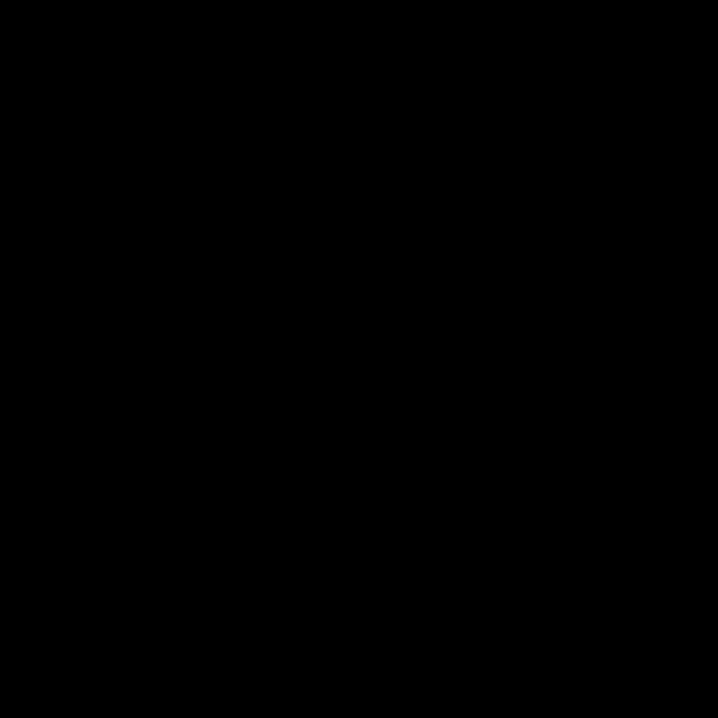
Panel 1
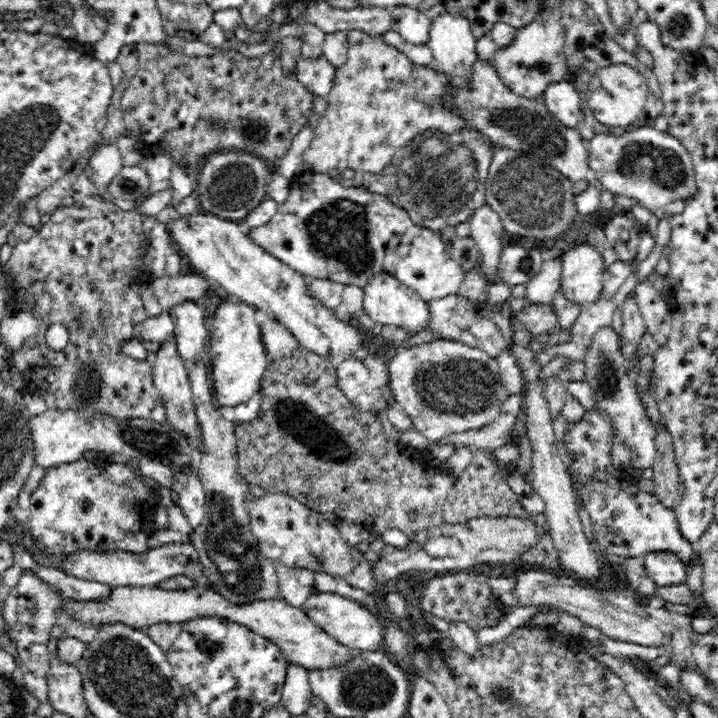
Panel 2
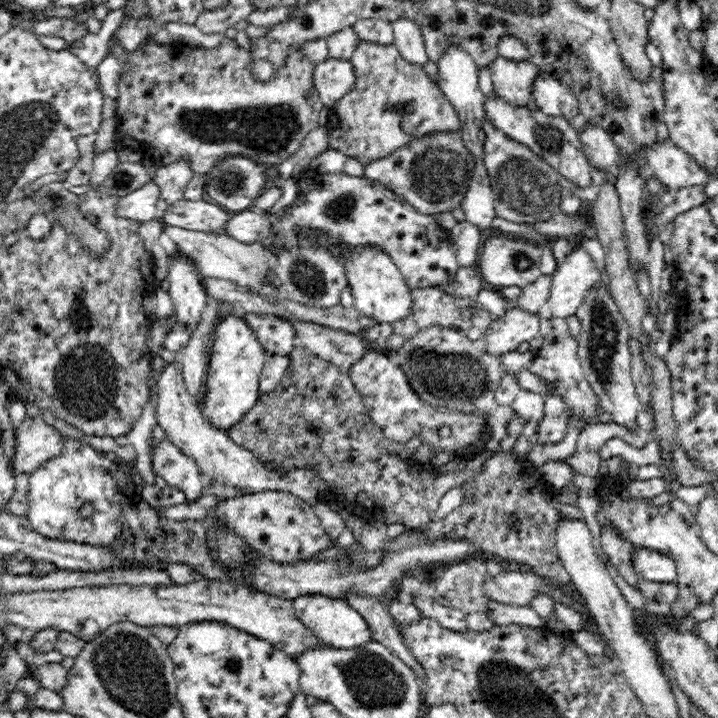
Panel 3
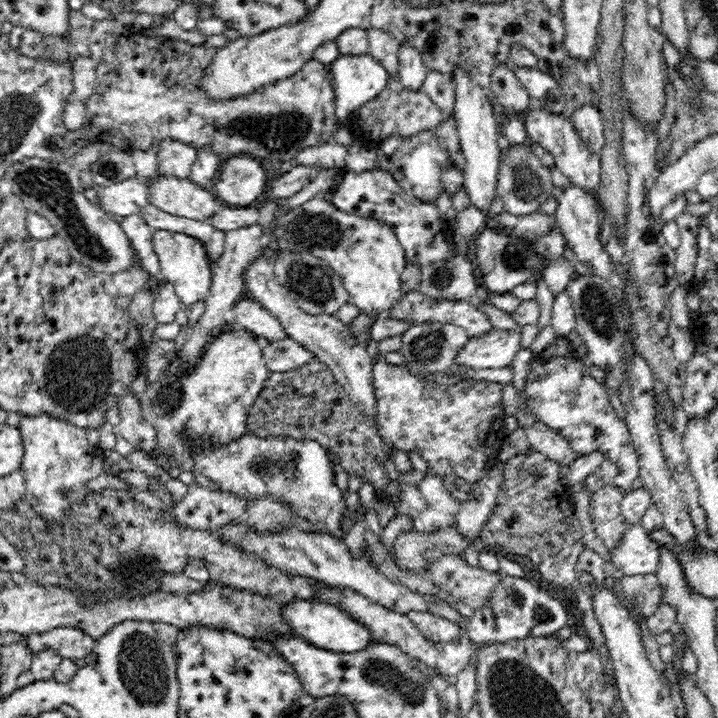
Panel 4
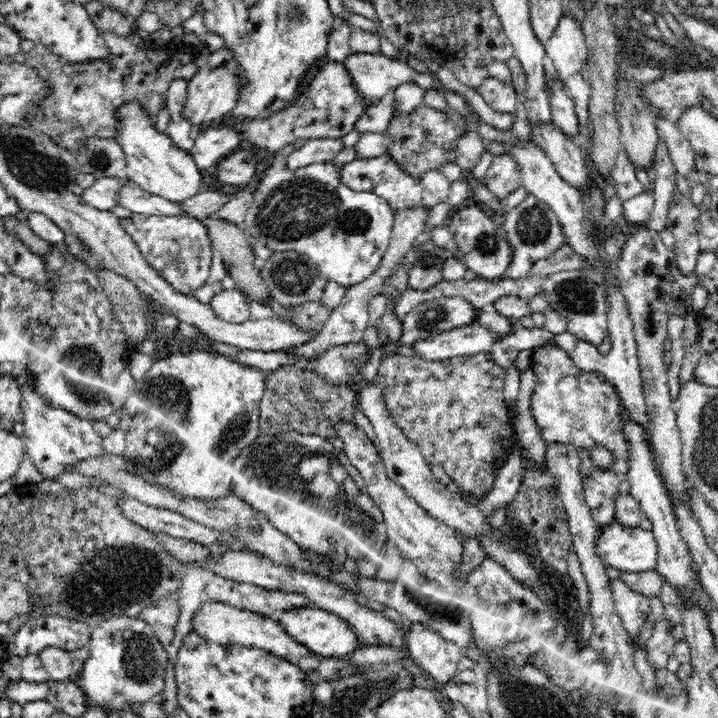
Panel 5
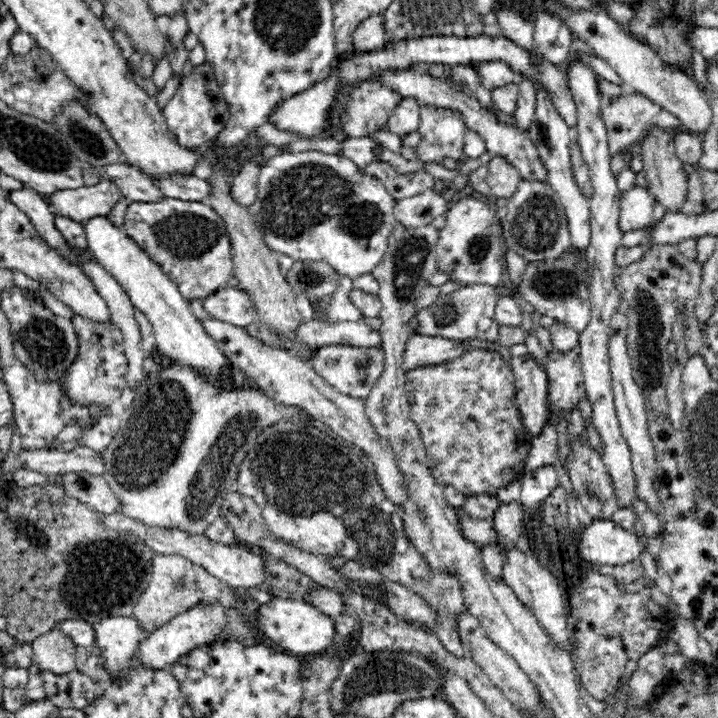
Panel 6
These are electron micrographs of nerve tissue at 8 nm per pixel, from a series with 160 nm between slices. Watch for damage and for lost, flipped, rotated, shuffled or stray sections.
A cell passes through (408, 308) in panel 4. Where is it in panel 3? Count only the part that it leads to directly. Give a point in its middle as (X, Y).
(435, 309)

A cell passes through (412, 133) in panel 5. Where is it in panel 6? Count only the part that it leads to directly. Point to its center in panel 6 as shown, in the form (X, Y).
(442, 131)

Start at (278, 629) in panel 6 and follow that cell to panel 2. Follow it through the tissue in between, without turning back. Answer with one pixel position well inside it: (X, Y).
(356, 626)

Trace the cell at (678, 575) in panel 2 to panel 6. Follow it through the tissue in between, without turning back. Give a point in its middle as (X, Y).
(604, 544)

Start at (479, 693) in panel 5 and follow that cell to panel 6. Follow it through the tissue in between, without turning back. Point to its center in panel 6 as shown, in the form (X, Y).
(322, 499)

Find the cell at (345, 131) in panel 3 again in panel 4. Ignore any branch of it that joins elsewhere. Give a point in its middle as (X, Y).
(396, 111)

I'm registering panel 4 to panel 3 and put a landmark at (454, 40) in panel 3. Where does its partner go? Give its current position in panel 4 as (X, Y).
(457, 35)

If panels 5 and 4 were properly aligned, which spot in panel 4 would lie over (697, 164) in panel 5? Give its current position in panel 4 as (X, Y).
(710, 162)

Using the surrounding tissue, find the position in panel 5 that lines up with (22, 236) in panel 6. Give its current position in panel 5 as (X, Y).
(11, 235)

